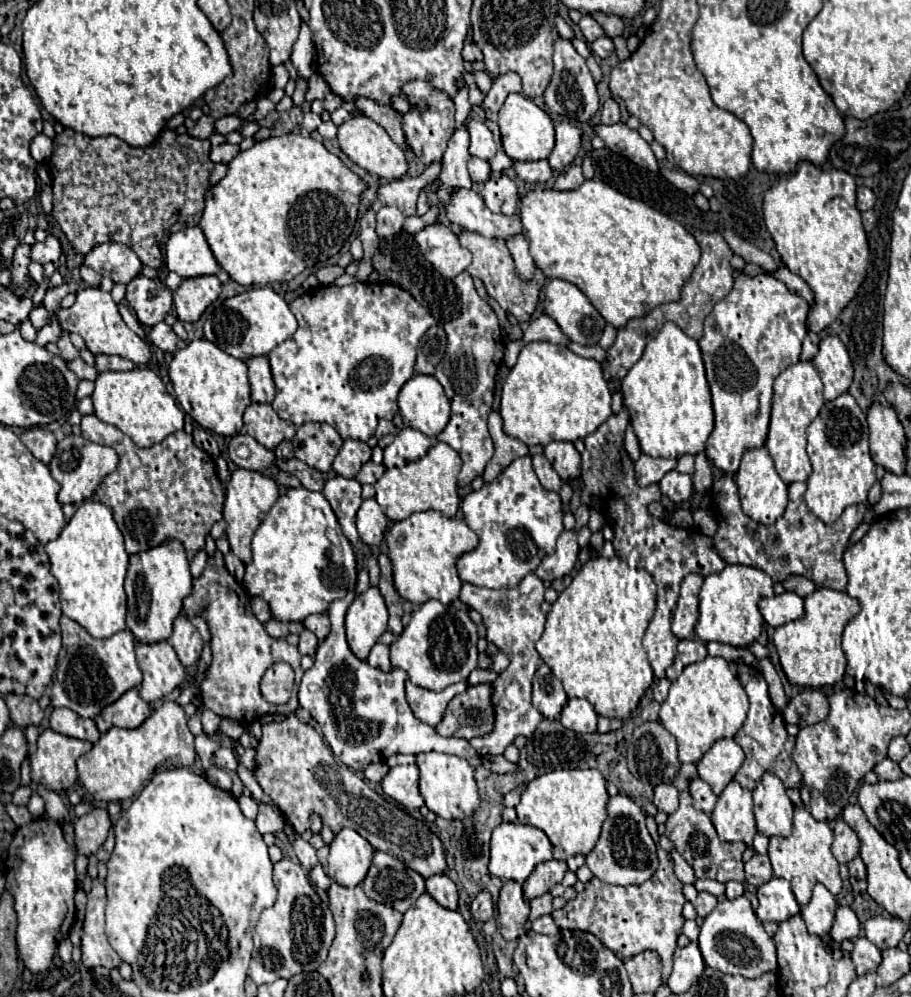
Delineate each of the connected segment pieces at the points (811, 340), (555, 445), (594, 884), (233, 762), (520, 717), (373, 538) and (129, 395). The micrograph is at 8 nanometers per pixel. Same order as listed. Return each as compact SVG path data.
M808 331L806 339L804 339L804 343L802 343L802 355L800 355L800 359L802 359L802 361L810 361L810 359L818 353L818 343L820 343L820 337L818 337L816 333Z
M552 441L544 447L544 455L564 481L580 475L580 453L572 443Z
M660 859L660 869L656 871L656 875L640 887L608 885L592 877L586 883L586 889L578 893L576 899L568 901L562 909L552 911L552 917L560 929L580 929L594 933L620 959L628 959L648 949L656 951L662 957L666 981L672 969L672 953L676 949L676 939L684 925L684 903L686 899L682 895L682 883L674 875L672 859Z
M220 747L214 753L214 761L220 769L226 769L226 771L236 771L236 767L238 767L238 759L236 759L232 747Z
M528 573L520 581L520 585L512 589L486 589L486 587L464 583L460 591L460 601L464 601L466 605L470 605L482 615L484 625L488 629L486 639L494 643L498 649L502 649L510 659L510 667L504 673L500 673L500 677L492 683L494 687L492 701L496 703L496 727L492 735L470 741L476 753L482 757L502 755L504 749L518 735L524 735L524 737L532 735L532 731L538 727L542 719L542 715L530 703L530 693L532 693L532 677L536 673L536 667L542 663L542 659L534 649L534 643L542 637L544 625L546 625L546 617L540 611L540 605L544 603L544 585L534 573Z
M364 499L356 515L356 527L358 527L360 539L366 545L378 545L384 537L386 525L388 525L388 517L382 513L376 499Z
M136 367L132 371L100 373L96 377L92 403L94 415L100 421L118 427L138 447L152 447L154 443L164 441L174 431L180 431L184 425L184 413L176 405L174 397L166 391L162 379L148 367Z

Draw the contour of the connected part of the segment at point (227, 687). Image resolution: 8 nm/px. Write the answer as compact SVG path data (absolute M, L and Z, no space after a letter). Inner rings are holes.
M220 551L212 559L208 559L202 577L194 579L192 593L184 599L184 611L190 613L204 613L210 633L212 633L212 663L208 667L208 675L200 685L202 703L212 709L220 717L230 717L240 723L248 723L260 719L266 713L294 713L296 707L282 707L280 711L276 705L266 703L260 693L260 679L268 667L278 661L290 663L296 671L296 683L302 679L302 667L298 647L288 645L286 639L270 637L262 623L250 609L250 595L248 591L226 571L224 557Z

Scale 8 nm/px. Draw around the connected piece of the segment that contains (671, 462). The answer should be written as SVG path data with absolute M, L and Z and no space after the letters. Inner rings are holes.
M642 453L634 467L636 467L636 479L644 487L658 483L666 473L670 473L676 467L676 459L654 459Z

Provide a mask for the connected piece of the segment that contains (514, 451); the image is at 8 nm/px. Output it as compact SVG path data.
M492 413L488 421L490 421L488 429L490 429L496 453L490 459L490 463L486 465L486 471L484 471L484 481L486 483L492 481L504 467L508 467L508 463L512 463L514 459L524 457L528 453L528 445L526 443L522 443L520 439L514 439L514 437L504 433L500 413Z

